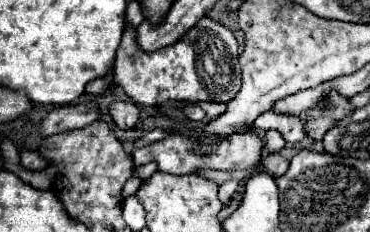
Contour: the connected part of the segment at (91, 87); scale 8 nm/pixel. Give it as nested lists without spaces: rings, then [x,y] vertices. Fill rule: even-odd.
[[[95,79],[95,81],[91,81],[87,87],[85,87],[85,93],[89,93],[89,95],[101,95],[101,93],[105,93],[105,89],[107,89],[107,85],[111,83],[111,79]]]

